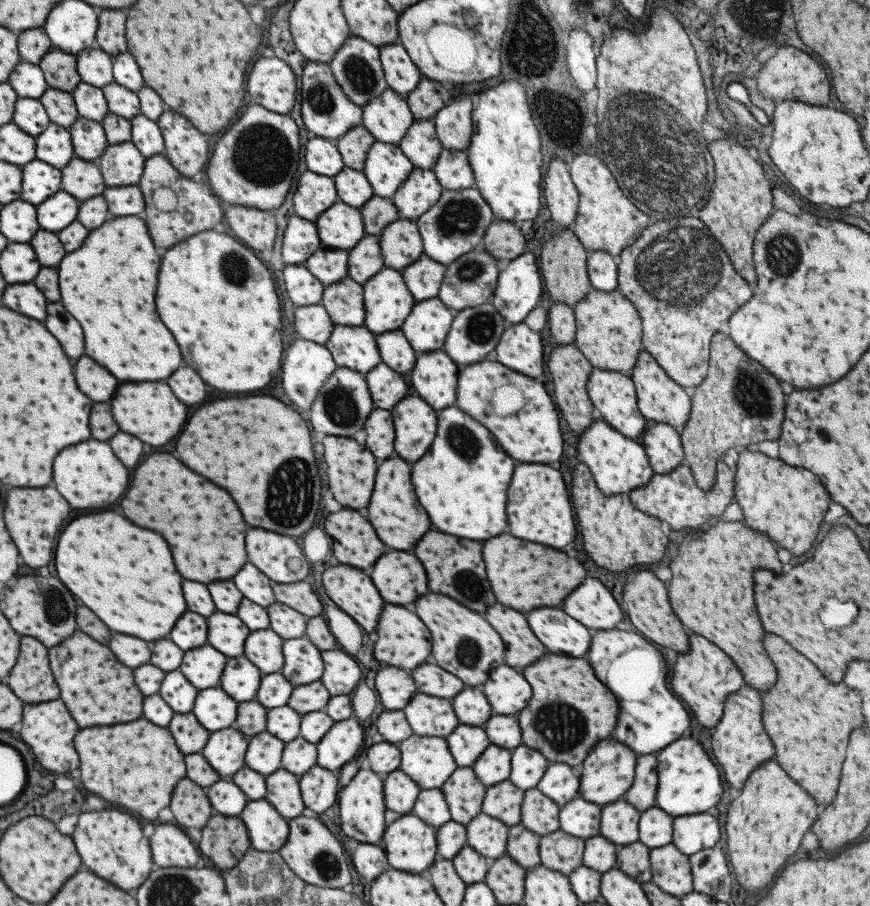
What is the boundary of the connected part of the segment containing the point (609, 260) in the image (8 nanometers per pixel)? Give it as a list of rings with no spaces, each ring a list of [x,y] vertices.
[[[603,250],[587,253],[586,272],[590,286],[600,292],[617,288],[616,259]]]

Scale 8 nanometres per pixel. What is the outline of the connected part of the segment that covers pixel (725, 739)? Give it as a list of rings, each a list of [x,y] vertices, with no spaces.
[[[743,684],[737,691],[725,696],[721,719],[713,727],[710,739],[711,750],[723,772],[723,778],[737,790],[743,786],[747,774],[752,772],[757,764],[773,756],[773,744],[761,726],[759,714],[761,714],[759,694],[753,690],[753,687]]]

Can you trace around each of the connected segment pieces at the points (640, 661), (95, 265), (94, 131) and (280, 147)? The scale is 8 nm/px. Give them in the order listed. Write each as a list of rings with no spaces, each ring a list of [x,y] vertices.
[[[623,630],[595,632],[591,636],[587,660],[597,680],[611,690],[619,704],[617,724],[613,732],[617,742],[629,746],[633,752],[651,754],[687,732],[689,713],[679,698],[665,686],[665,676],[670,670],[663,656],[647,640]]]
[[[135,216],[113,218],[103,222],[99,228],[93,230],[93,234],[89,232],[85,242],[77,250],[65,254],[57,266],[61,304],[81,324],[85,338],[85,356],[93,358],[111,376],[119,380],[161,380],[167,378],[173,370],[177,370],[181,364],[179,348],[167,328],[157,320],[157,312],[153,306],[157,268],[159,256],[155,254],[153,242],[147,234],[143,220]]]
[[[78,116],[69,132],[74,156],[79,159],[96,162],[108,145],[101,123],[93,120]]]
[[[247,106],[239,120],[215,142],[205,174],[215,196],[242,207],[274,212],[283,202],[298,163],[297,126],[287,115],[269,112],[261,106]]]

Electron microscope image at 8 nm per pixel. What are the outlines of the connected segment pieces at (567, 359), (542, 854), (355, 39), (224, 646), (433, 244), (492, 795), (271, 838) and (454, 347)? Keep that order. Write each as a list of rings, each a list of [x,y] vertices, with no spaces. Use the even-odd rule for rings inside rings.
[[[573,342],[558,344],[557,347],[553,348],[549,352],[545,366],[547,366],[553,382],[555,406],[559,408],[563,420],[566,421],[571,431],[575,432],[578,437],[583,433],[583,429],[589,427],[589,423],[596,417],[595,410],[585,388],[585,381],[587,381],[587,375],[589,375],[592,366]]]
[[[561,829],[540,835],[538,854],[540,864],[561,874],[568,875],[582,865],[583,840],[563,832]]]
[[[349,35],[338,48],[333,58],[327,63],[335,82],[340,86],[341,92],[355,104],[362,107],[369,100],[377,98],[385,88],[388,88],[383,78],[381,62],[379,62],[379,47],[369,44],[359,36]]]
[[[215,612],[207,618],[207,644],[226,657],[242,655],[245,637],[250,632],[235,616]]]
[[[473,187],[441,192],[439,199],[415,219],[417,233],[421,236],[422,253],[439,264],[451,264],[479,244],[493,217],[491,208]]]
[[[505,779],[486,787],[484,793],[481,813],[500,820],[506,827],[520,823],[520,808],[524,791]]]
[[[264,798],[247,801],[237,815],[242,820],[249,836],[251,848],[263,852],[278,851],[289,828],[284,819]]]
[[[490,302],[479,304],[479,306],[464,308],[463,310],[454,312],[453,321],[447,331],[447,338],[445,338],[441,350],[449,356],[449,358],[457,364],[473,364],[485,358],[485,354],[489,354],[495,344],[499,334],[504,331],[507,323],[501,314],[493,308]]]

